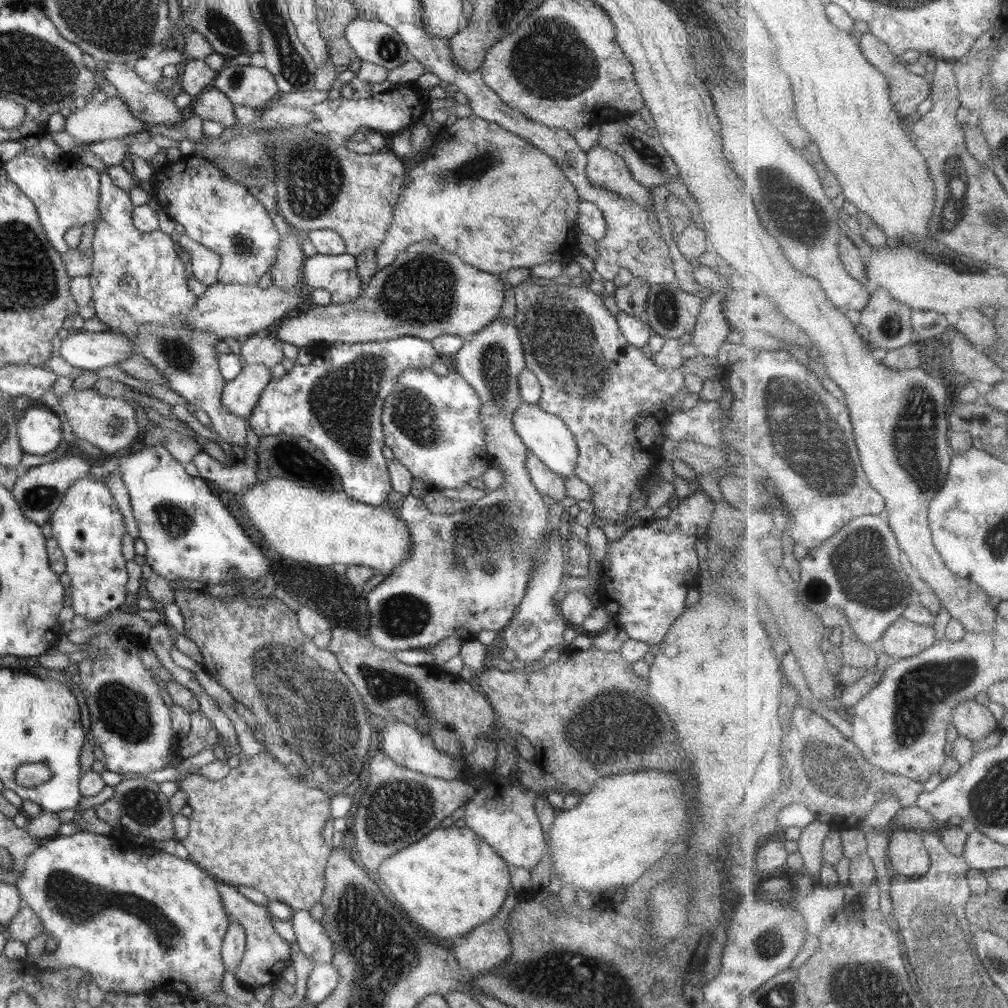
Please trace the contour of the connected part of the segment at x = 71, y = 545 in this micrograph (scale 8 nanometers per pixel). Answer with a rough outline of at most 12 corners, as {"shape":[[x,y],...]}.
{"shape":[[104,480],[72,483],[49,526],[70,606],[96,621],[128,594],[127,526]]}

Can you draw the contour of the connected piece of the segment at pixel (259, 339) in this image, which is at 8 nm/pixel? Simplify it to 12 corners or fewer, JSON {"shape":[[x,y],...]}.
{"shape":[[271,334],[242,340],[244,363],[273,367],[284,360]]}

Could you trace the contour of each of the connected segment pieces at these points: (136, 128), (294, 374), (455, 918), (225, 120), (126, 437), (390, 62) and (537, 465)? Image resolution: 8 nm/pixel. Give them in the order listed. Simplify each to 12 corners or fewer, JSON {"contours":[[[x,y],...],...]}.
{"contours":[[[120,95],[88,99],[66,117],[80,143],[123,139],[149,125]],[[414,336],[325,344],[270,379],[260,438],[307,438],[343,492],[393,491],[380,418],[398,375],[439,357]],[[468,826],[382,862],[400,914],[448,940],[497,916],[511,868]],[[216,88],[200,92],[191,111],[226,129],[238,122],[232,100]],[[72,388],[62,406],[75,436],[108,454],[141,440],[126,398]],[[358,18],[345,38],[362,62],[386,71],[412,59],[378,19]],[[532,452],[526,469],[540,492],[555,501],[567,497],[564,479]]]}

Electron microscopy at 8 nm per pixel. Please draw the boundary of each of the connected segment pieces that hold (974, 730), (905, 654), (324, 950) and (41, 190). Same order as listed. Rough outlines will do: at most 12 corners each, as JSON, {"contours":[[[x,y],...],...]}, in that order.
{"contours":[[[970,699],[956,708],[958,732],[974,742],[1001,730],[989,706]],[[902,617],[878,648],[895,661],[937,642],[934,626]],[[294,910],[296,942],[312,963],[330,963],[334,945],[320,920]],[[38,151],[1,165],[34,203],[50,244],[99,224],[102,176]]]}

